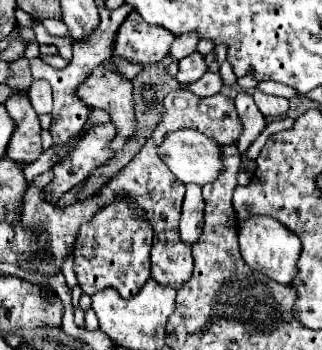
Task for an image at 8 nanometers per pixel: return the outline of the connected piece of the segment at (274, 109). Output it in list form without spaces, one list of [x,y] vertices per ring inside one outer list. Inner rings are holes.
[[[259,90],[253,92],[255,104],[259,106],[263,116],[283,116],[289,110],[289,100],[287,98],[277,98],[277,96],[267,96]]]

